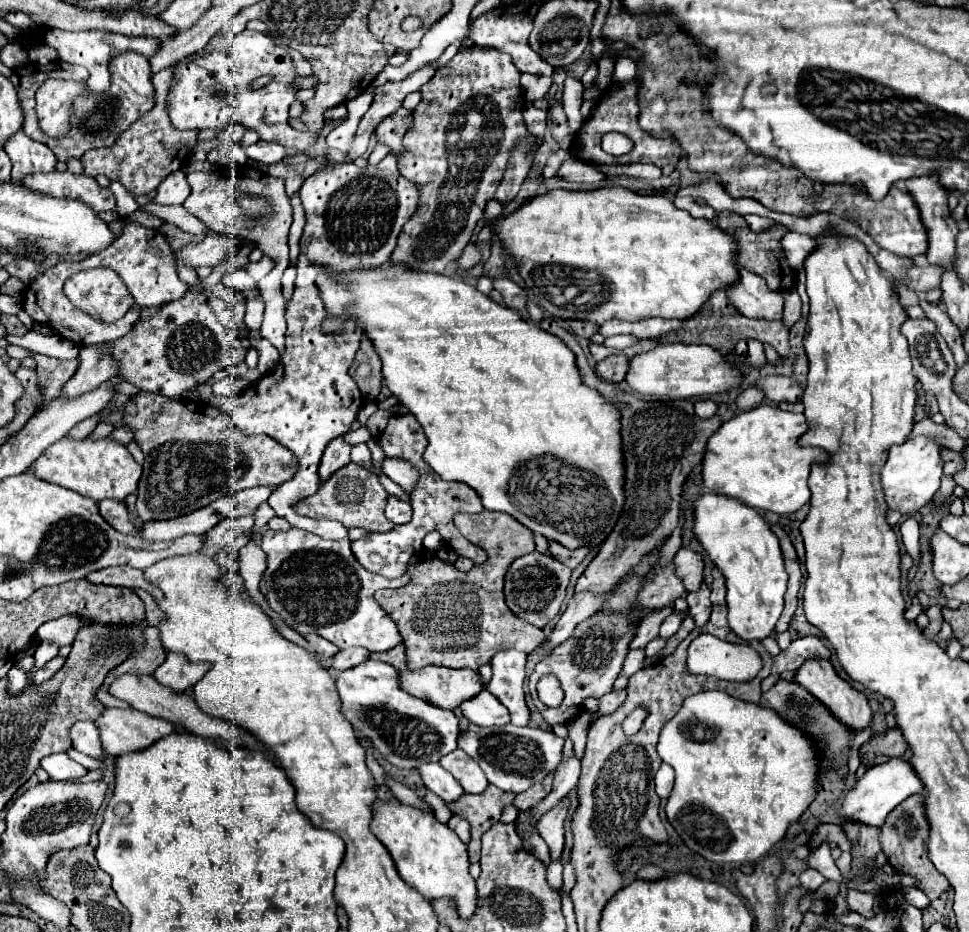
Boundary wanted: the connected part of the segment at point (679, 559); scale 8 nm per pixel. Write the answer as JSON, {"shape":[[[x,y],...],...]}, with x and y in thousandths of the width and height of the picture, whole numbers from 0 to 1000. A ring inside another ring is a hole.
{"shape":[[[701,589],[697,593],[697,617],[705,623],[709,634],[721,632],[725,623],[725,600],[711,589]]]}

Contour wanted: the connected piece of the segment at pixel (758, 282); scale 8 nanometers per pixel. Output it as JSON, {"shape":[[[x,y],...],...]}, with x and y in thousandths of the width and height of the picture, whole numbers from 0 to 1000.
{"shape":[[[763,289],[763,299],[750,308],[750,319],[754,325],[771,340],[777,342],[806,342],[808,336],[808,317],[792,310],[789,299],[781,293]]]}

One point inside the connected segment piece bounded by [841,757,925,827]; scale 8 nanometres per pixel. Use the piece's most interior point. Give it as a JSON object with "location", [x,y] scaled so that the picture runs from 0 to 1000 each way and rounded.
{"location":[911,844]}

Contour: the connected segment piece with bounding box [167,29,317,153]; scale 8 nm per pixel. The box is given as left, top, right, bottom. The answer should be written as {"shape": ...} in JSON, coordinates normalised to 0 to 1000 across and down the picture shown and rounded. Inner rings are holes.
{"shape":[[[249,33],[247,38],[240,40],[240,53],[224,53],[218,57],[212,57],[207,61],[201,61],[197,65],[187,65],[179,74],[179,85],[172,102],[172,121],[176,128],[176,134],[181,138],[230,138],[236,132],[249,132],[255,141],[267,143],[271,151],[282,151],[292,158],[300,158],[307,162],[319,162],[327,153],[327,143],[323,141],[304,141],[298,134],[298,115],[307,106],[307,93],[302,93],[302,87],[307,87],[309,80],[304,76],[304,68],[294,55],[294,50],[288,50],[278,38],[267,35],[267,33]],[[284,76],[284,87],[269,95],[261,95],[259,87],[263,87],[269,80],[278,80]]]}

